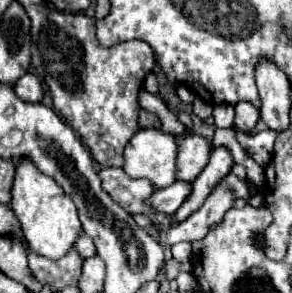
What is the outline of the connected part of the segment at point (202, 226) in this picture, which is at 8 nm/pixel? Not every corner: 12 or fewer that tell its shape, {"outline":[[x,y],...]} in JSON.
{"outline":[[236,175],[208,195],[186,221],[166,231],[166,245],[196,241],[218,225],[234,199],[248,199]]}

